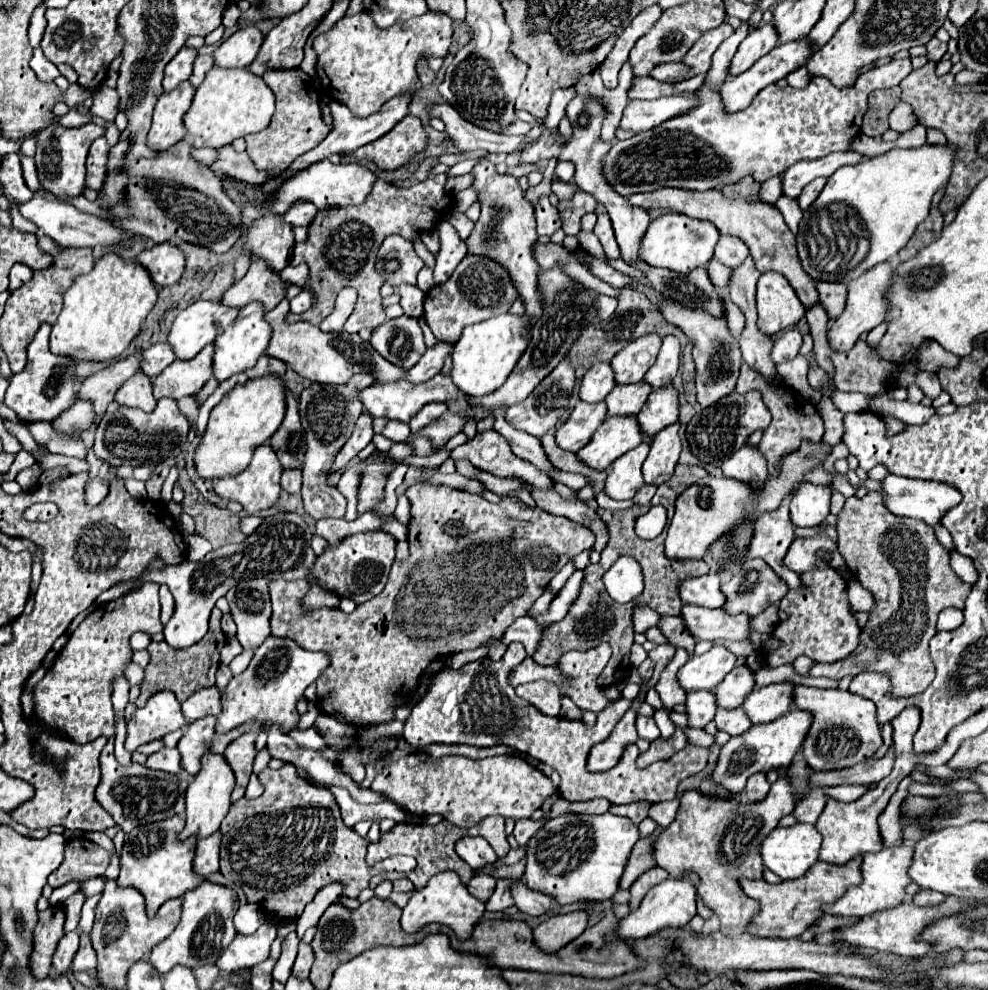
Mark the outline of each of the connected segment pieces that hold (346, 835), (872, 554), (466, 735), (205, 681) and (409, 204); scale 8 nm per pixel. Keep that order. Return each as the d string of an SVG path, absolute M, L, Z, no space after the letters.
M292 763L280 769L266 769L258 775L264 783L264 793L258 799L238 799L230 805L220 831L224 833L224 843L220 847L220 871L222 875L242 887L248 901L262 905L266 911L276 911L278 917L300 915L308 901L314 899L316 891L330 881L344 883L346 897L358 897L362 889L368 887L370 869L364 861L368 839L360 837L356 831L344 827L340 829L340 807L328 787L314 787L308 779L300 777Z
M868 491L864 497L848 497L842 513L838 515L838 549L850 567L850 571L864 583L864 587L872 589L874 595L880 595L880 607L872 611L870 621L862 629L858 649L844 661L836 661L832 665L816 665L810 667L810 677L830 677L842 679L848 673L854 673L856 665L870 667L872 671L888 671L892 673L892 693L894 695L916 695L924 691L934 679L934 663L928 657L928 641L936 633L936 617L946 607L964 607L972 585L962 583L958 575L950 567L950 553L940 545L934 535L934 529L918 519L898 517L884 505L884 495L880 491Z
M510 643L510 647L506 649L504 657L500 661L492 661L490 657L478 659L474 663L466 663L460 669L452 669L452 667L442 667L440 671L436 671L430 679L428 691L424 693L424 697L412 707L410 717L404 723L404 733L402 737L416 749L430 745L430 743L468 743L468 745L478 745L478 747L492 747L492 745L508 745L514 747L520 753L526 753L530 757L540 759L542 763L552 765L560 775L560 795L568 801L586 801L586 799L594 799L594 797L606 797L610 803L634 803L634 801L650 801L650 803L658 803L658 801L668 801L676 797L676 787L678 783L688 777L694 775L698 771L702 771L708 763L708 749L706 747L696 747L696 745L688 745L682 751L678 751L674 757L668 760L659 761L659 766L648 766L646 769L638 769L636 767L636 757L640 755L636 745L626 745L618 765L614 765L610 771L604 773L590 773L586 771L586 757L588 751L610 737L612 729L616 727L616 723L620 721L620 717L626 713L626 709L630 707L628 699L618 699L614 703L610 703L606 709L606 713L598 715L598 721L594 727L588 727L582 721L570 721L564 717L550 717L540 713L534 705L530 705L528 701L520 699L514 691L514 687L510 685L510 673L512 669L516 669L522 661L526 659L526 649L522 643Z
M214 607L212 615L210 615L210 629L208 629L208 633L204 635L202 641L198 641L196 645L192 645L188 649L174 649L166 641L152 641L148 645L150 663L144 669L146 675L144 675L144 681L140 685L142 693L140 693L138 701L136 701L136 707L144 707L146 699L152 697L154 693L162 691L162 689L168 689L180 701L186 701L198 689L214 685L214 675L218 671L218 665L220 665L220 649L226 643L226 635L220 629L220 619L222 619L222 613L220 613L218 607Z
M436 175L412 187L396 187L384 179L378 179L376 187L368 195L362 205L324 209L316 215L316 219L308 227L308 243L300 243L292 247L290 265L308 263L310 265L310 281L308 289L316 293L316 303L306 313L287 315L287 322L308 321L312 325L320 325L336 305L336 295L342 287L354 287L358 291L356 307L346 321L348 333L358 333L360 329L376 327L386 321L386 313L382 307L380 287L384 279L376 273L376 253L386 235L398 233L406 239L414 239L424 231L430 231L454 209L454 199L446 191L446 175Z

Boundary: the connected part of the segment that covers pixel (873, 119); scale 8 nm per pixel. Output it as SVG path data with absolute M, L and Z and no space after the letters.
M900 87L878 89L868 97L868 111L864 115L862 131L870 137L880 137L888 129L888 115L900 103Z

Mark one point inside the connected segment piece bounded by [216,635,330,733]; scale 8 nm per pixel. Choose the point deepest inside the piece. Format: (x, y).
(280, 670)

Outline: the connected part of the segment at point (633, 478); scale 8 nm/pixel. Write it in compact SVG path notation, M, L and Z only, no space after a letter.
M642 443L636 449L624 453L608 467L606 493L612 499L632 499L640 487L644 487L642 463L650 451L650 443Z

